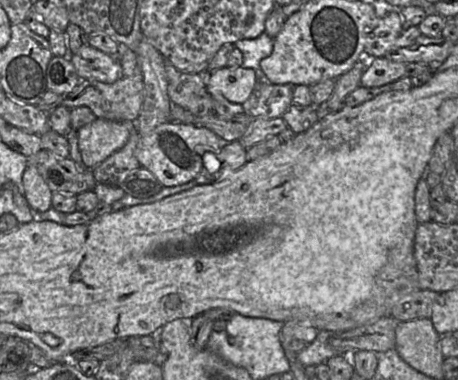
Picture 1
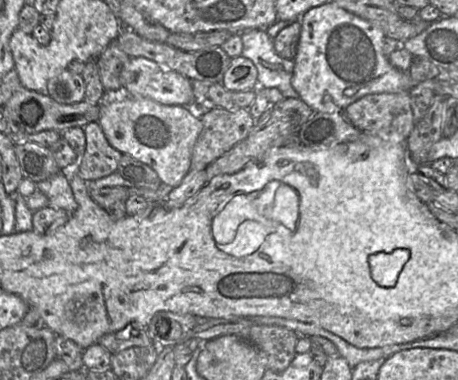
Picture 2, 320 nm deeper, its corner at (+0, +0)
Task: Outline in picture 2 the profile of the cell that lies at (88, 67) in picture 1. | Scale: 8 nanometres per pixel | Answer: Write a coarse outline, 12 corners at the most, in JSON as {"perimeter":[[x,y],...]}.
{"perimeter":[[145,57],[130,58],[121,84],[131,96],[185,106],[195,117],[189,78]]}

